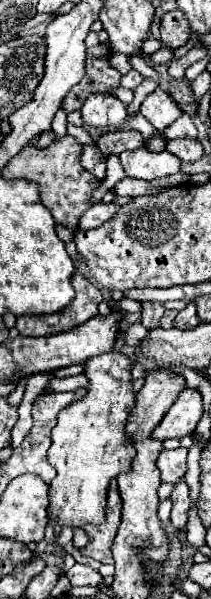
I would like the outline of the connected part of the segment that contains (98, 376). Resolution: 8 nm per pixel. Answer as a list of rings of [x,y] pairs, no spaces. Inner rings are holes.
[[[117,351],[89,359],[85,363],[85,375],[91,385],[87,387],[85,399],[65,407],[53,427],[53,443],[47,453],[49,465],[57,471],[49,483],[49,525],[53,529],[83,529],[85,525],[99,527],[105,523],[109,483],[113,477],[131,471],[133,447],[129,447],[125,423],[133,409],[135,393],[131,389],[129,363]]]

